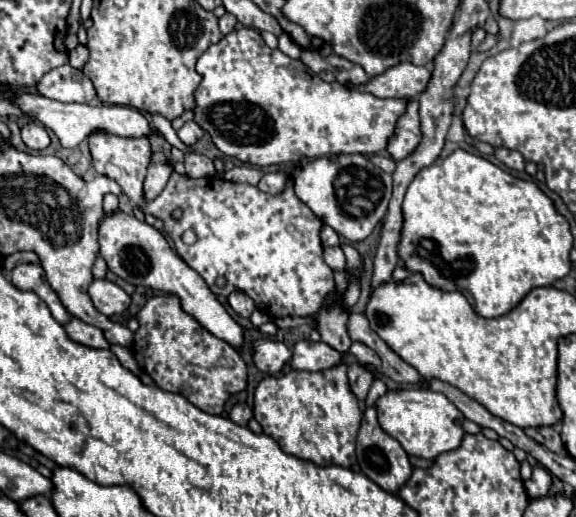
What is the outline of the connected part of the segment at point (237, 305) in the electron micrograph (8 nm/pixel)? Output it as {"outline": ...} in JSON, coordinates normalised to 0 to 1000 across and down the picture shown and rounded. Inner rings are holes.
{"outline":[[[405,563],[405,567],[398,571],[398,590],[401,590],[401,598],[405,598],[411,609],[418,609],[418,613],[436,613],[436,605],[443,602],[443,586],[436,582],[436,574],[429,574],[429,571],[418,567],[418,563]]]}

